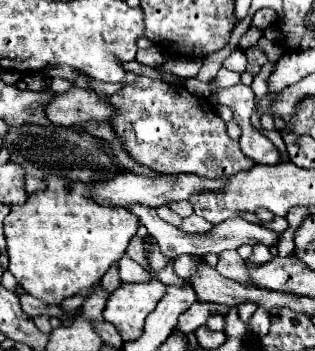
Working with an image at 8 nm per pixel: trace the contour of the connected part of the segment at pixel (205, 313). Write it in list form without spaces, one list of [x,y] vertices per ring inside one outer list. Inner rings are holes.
[[[192,304],[180,318],[178,318],[178,324],[176,324],[176,330],[178,332],[184,332],[184,334],[190,334],[194,332],[196,328],[200,328],[210,314],[226,314],[230,306],[214,306],[214,304]]]

